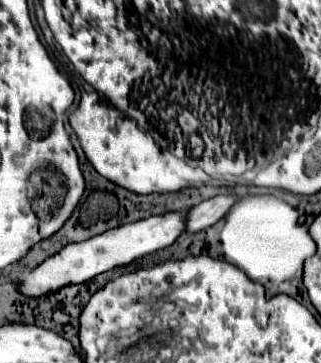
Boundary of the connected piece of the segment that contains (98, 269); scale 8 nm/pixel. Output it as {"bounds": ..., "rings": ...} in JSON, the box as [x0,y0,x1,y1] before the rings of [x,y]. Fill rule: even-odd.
{"bounds":[17,211,187,297],"rings":[[[177,211],[177,213],[159,215],[159,217],[149,217],[143,221],[135,221],[135,223],[127,223],[127,225],[109,229],[107,233],[101,233],[99,237],[91,237],[87,241],[67,245],[59,253],[55,253],[55,257],[49,257],[47,261],[37,265],[37,269],[31,271],[27,277],[19,279],[17,291],[23,297],[45,297],[45,295],[61,291],[67,285],[87,283],[101,273],[107,273],[115,267],[129,265],[131,261],[143,257],[143,255],[165,249],[185,231],[185,217],[183,217],[185,213],[187,211]]]}

